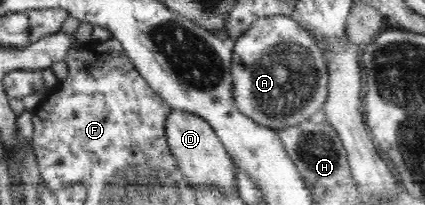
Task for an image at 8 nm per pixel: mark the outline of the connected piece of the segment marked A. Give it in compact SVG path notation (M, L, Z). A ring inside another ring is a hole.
M269 16L252 23L234 41L233 63L230 66L236 81L234 96L239 110L258 124L281 129L313 118L322 110L328 94L327 61L318 41L304 28L295 16Z

